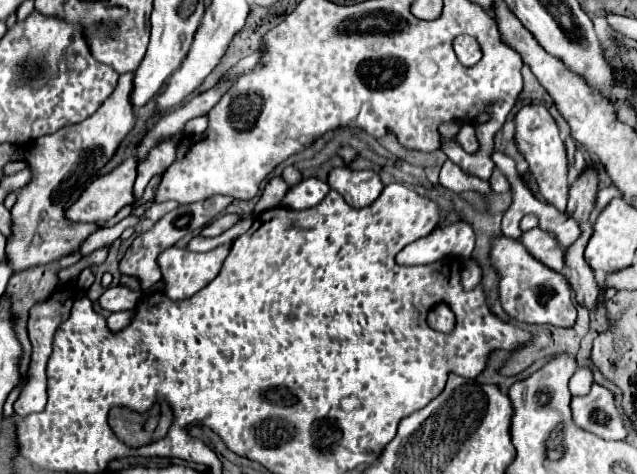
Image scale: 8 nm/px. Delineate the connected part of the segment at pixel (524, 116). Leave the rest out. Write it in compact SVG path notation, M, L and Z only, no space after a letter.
M528 104L518 110L514 124L516 124L514 140L516 140L520 154L528 162L528 172L530 172L532 180L538 184L538 196L544 198L544 202L556 206L558 210L564 210L566 208L566 194L568 194L568 182L566 182L568 160L566 160L564 142L560 138L554 118L550 116L550 112L544 106Z

